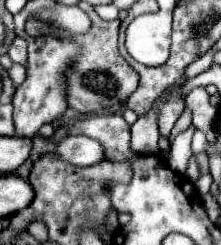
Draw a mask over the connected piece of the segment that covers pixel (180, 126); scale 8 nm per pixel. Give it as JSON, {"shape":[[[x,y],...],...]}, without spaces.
{"shape":[[[183,112],[181,118],[175,122],[175,126],[173,126],[173,130],[171,130],[171,140],[169,140],[169,142],[173,144],[175,136],[179,136],[181,132],[185,132],[189,126],[191,126],[191,114],[189,114],[189,112]]]}

